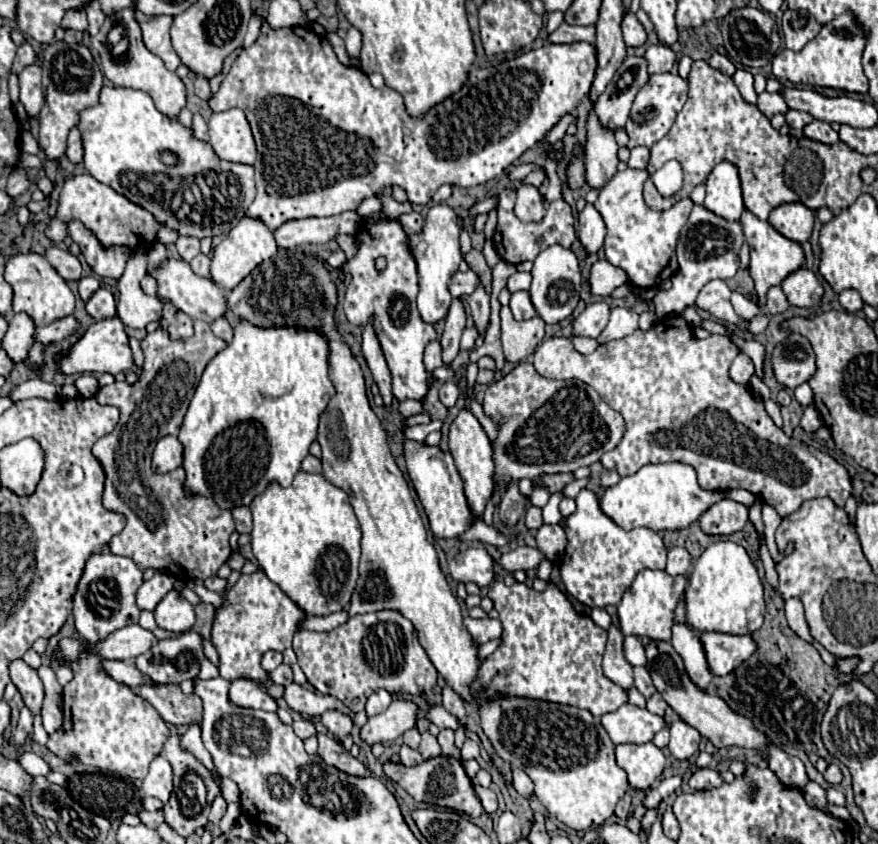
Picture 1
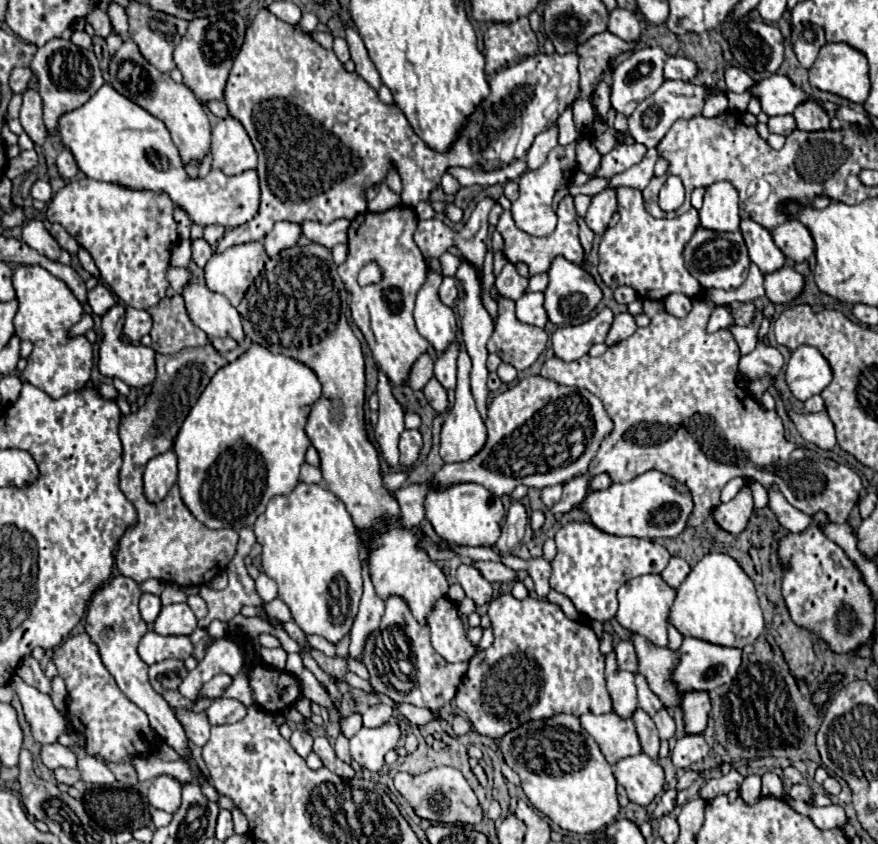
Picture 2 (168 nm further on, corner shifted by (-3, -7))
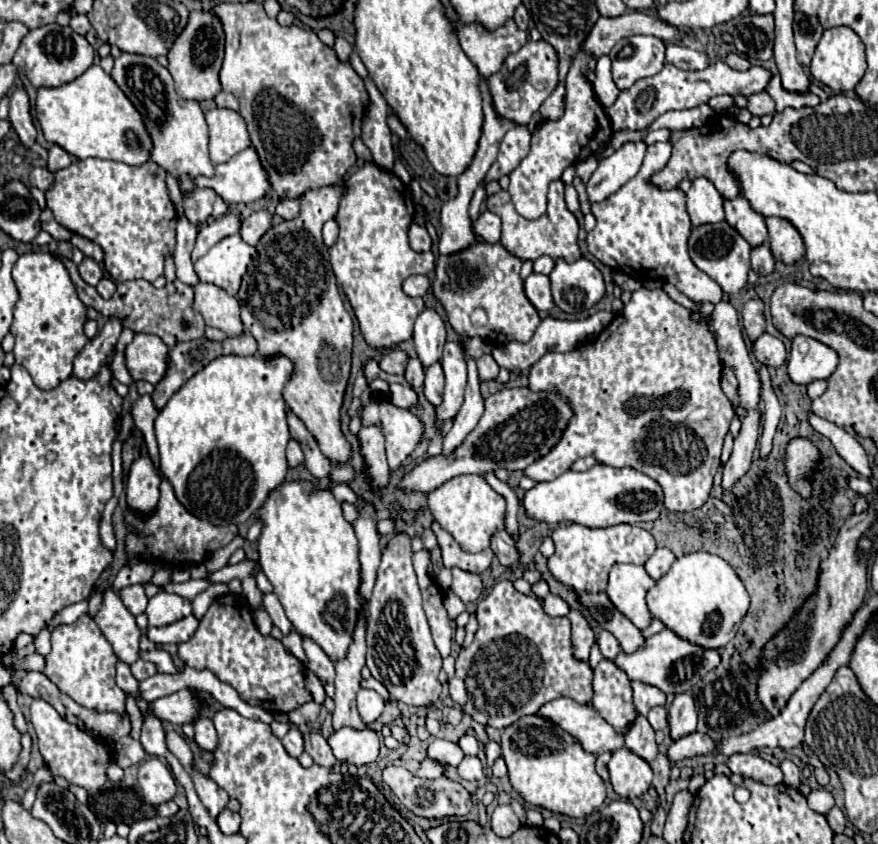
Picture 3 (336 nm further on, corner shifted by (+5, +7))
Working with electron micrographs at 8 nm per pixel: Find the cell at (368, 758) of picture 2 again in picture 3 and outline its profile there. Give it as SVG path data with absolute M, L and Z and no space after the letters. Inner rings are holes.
M342 728L328 738L328 744L330 744L336 760L348 762L354 766L364 766L364 764L376 762L378 750L380 750L378 734L370 728L366 728L362 732L352 730L352 728Z

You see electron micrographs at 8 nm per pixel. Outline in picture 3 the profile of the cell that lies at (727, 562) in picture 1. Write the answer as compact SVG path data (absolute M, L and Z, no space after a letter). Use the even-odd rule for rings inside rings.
M692 552L678 558L654 588L648 590L646 604L652 618L658 618L676 636L696 646L718 650L736 636L750 598L726 560L708 552Z

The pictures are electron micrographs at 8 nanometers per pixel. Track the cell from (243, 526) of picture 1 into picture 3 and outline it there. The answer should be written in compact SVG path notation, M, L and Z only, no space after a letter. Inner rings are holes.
M304 638L304 652L306 652L306 660L308 660L306 666L320 680L320 684L334 682L334 664L322 652L322 648L316 642L312 642L310 638Z

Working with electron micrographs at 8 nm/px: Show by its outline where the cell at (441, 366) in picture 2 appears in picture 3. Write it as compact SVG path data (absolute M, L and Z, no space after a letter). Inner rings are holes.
M434 364L426 372L424 380L424 396L432 406L440 406L442 402L442 390L444 390L444 372L440 364Z

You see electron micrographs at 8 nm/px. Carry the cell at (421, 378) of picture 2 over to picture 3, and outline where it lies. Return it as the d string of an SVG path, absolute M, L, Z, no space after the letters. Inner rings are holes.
M392 350L388 354L384 354L380 360L378 360L378 366L388 372L388 374L398 374L402 376L404 374L404 368L406 368L406 362L408 362L408 354L402 352L402 350Z

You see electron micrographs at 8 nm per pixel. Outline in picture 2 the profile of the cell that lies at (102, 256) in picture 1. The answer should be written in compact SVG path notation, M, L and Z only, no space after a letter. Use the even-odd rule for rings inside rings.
M86 248L78 250L78 260L80 260L80 264L82 264L82 268L86 272L90 272L94 278L100 278L100 270L96 268L96 264L94 264L94 260L92 260L92 256L90 256L90 252Z

